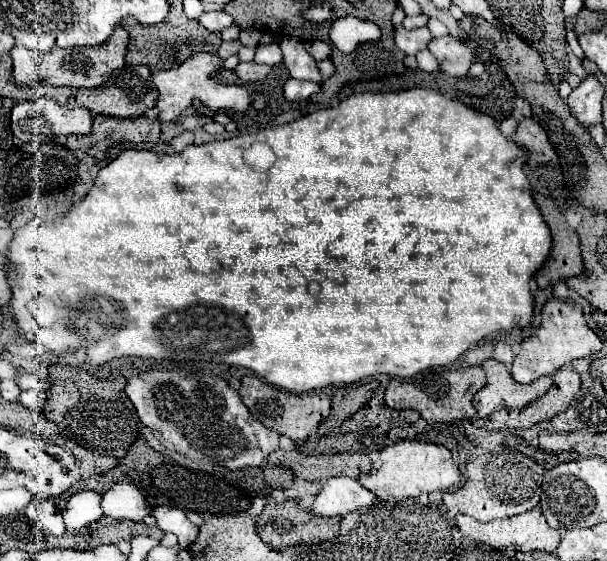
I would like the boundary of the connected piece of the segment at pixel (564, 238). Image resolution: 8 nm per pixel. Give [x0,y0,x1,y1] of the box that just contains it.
[535,194,585,288]

